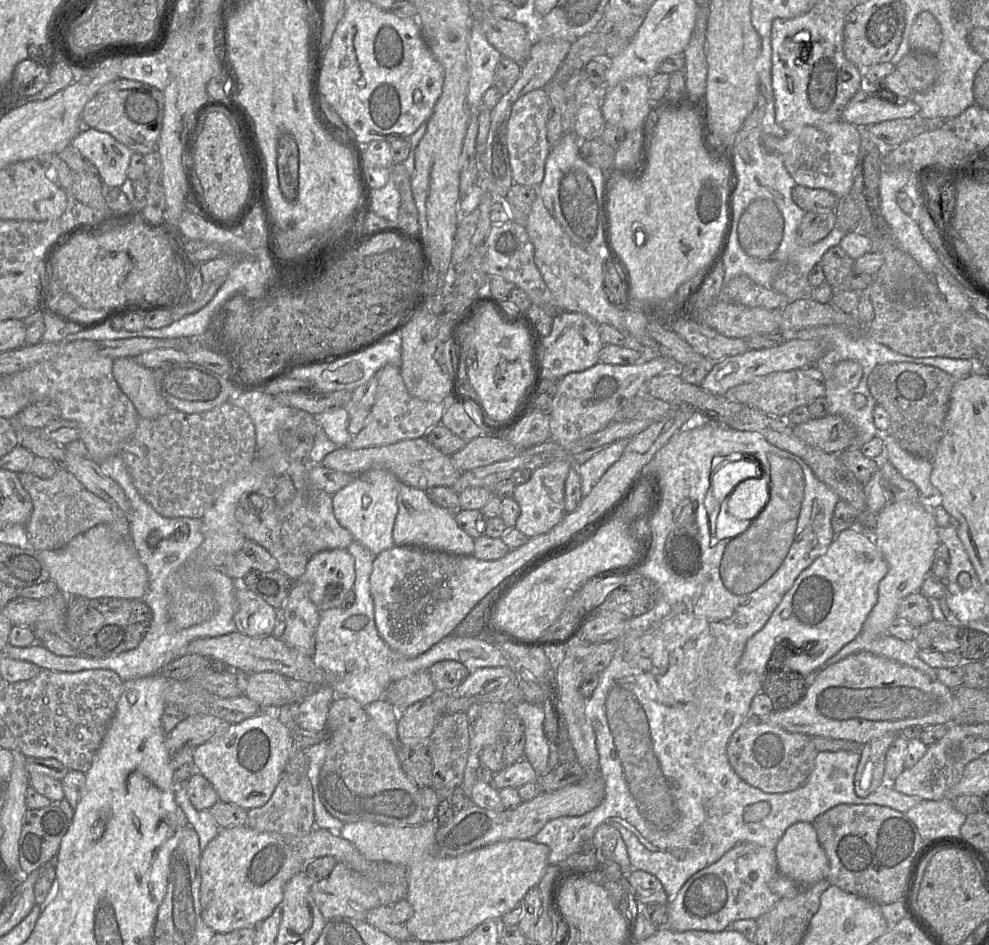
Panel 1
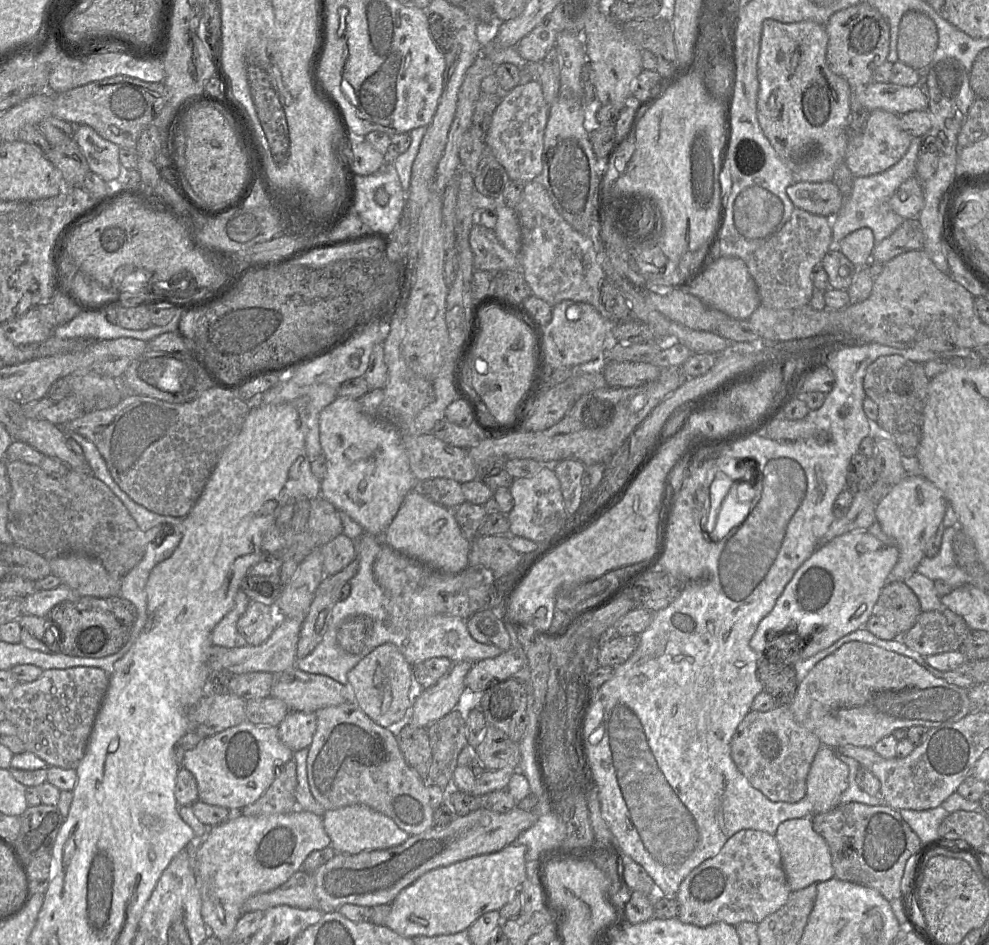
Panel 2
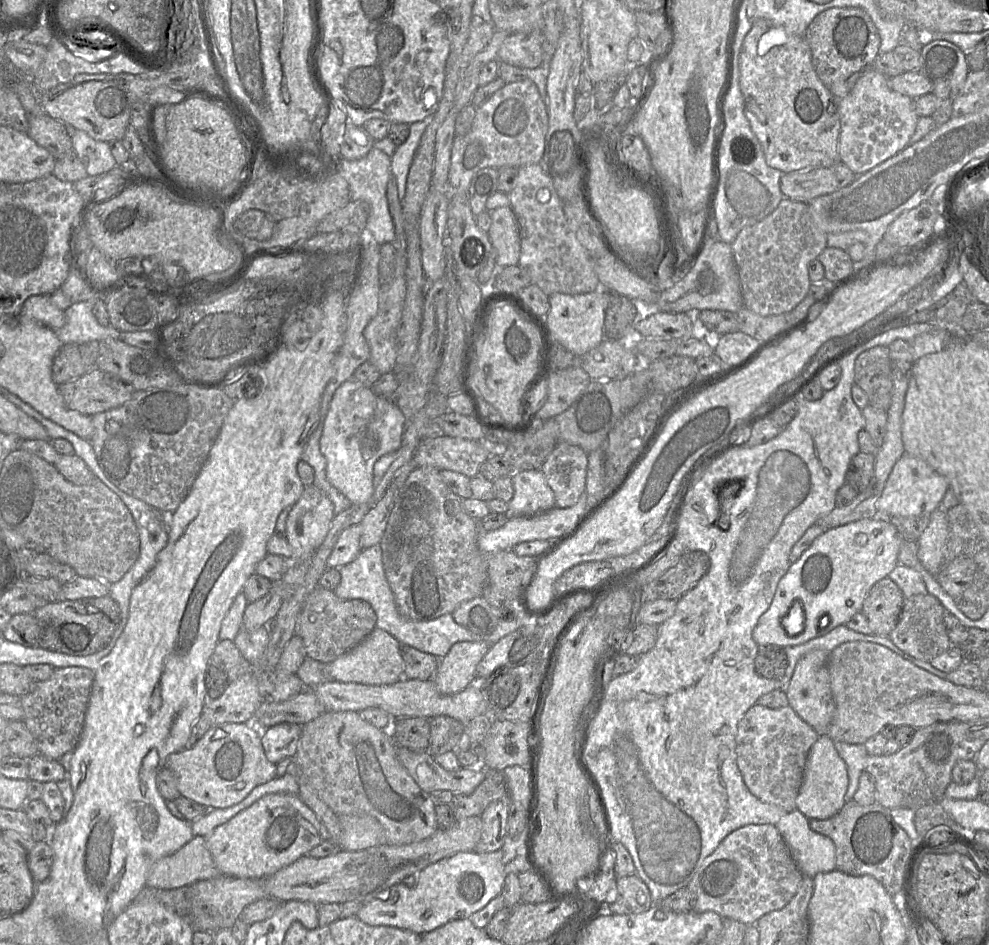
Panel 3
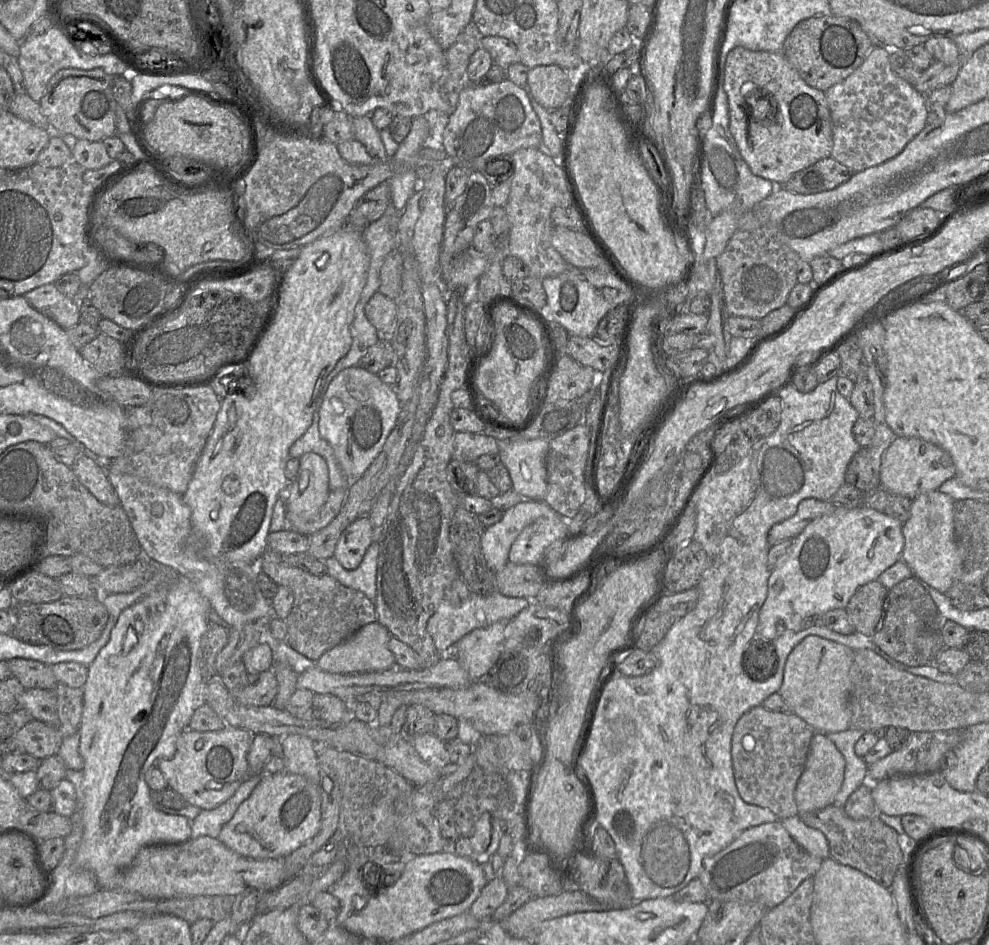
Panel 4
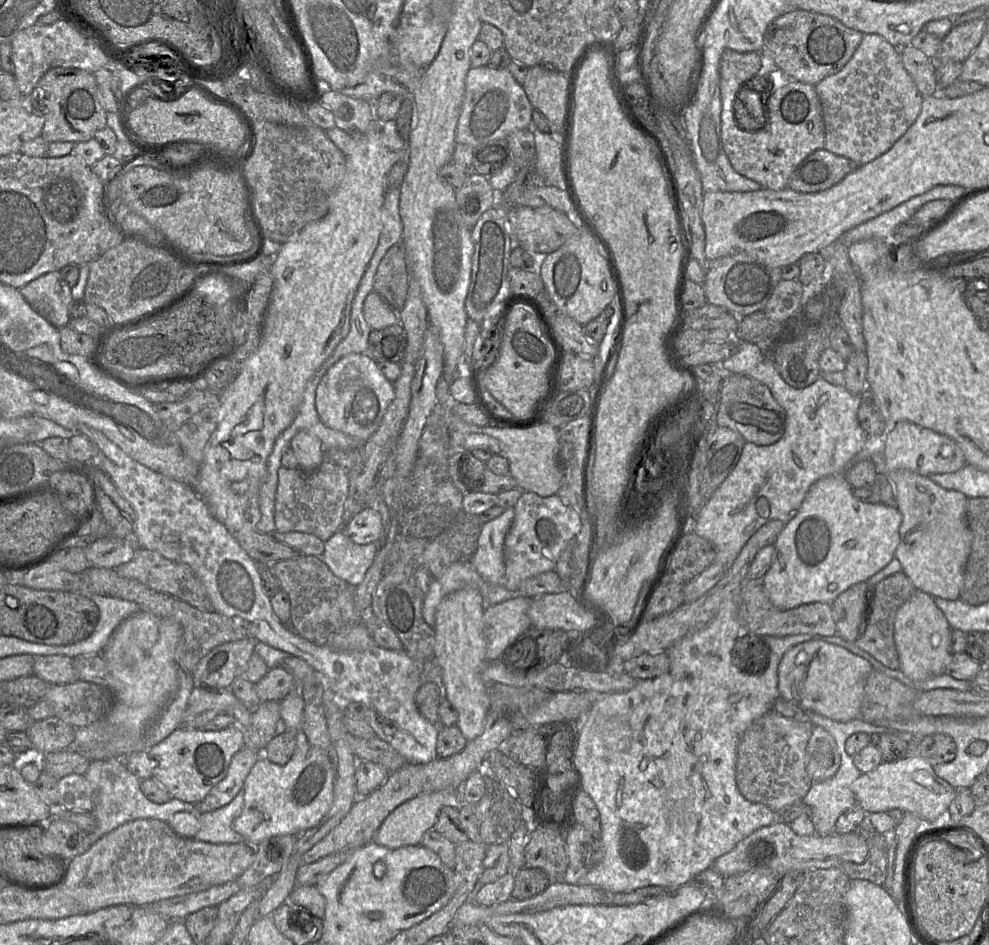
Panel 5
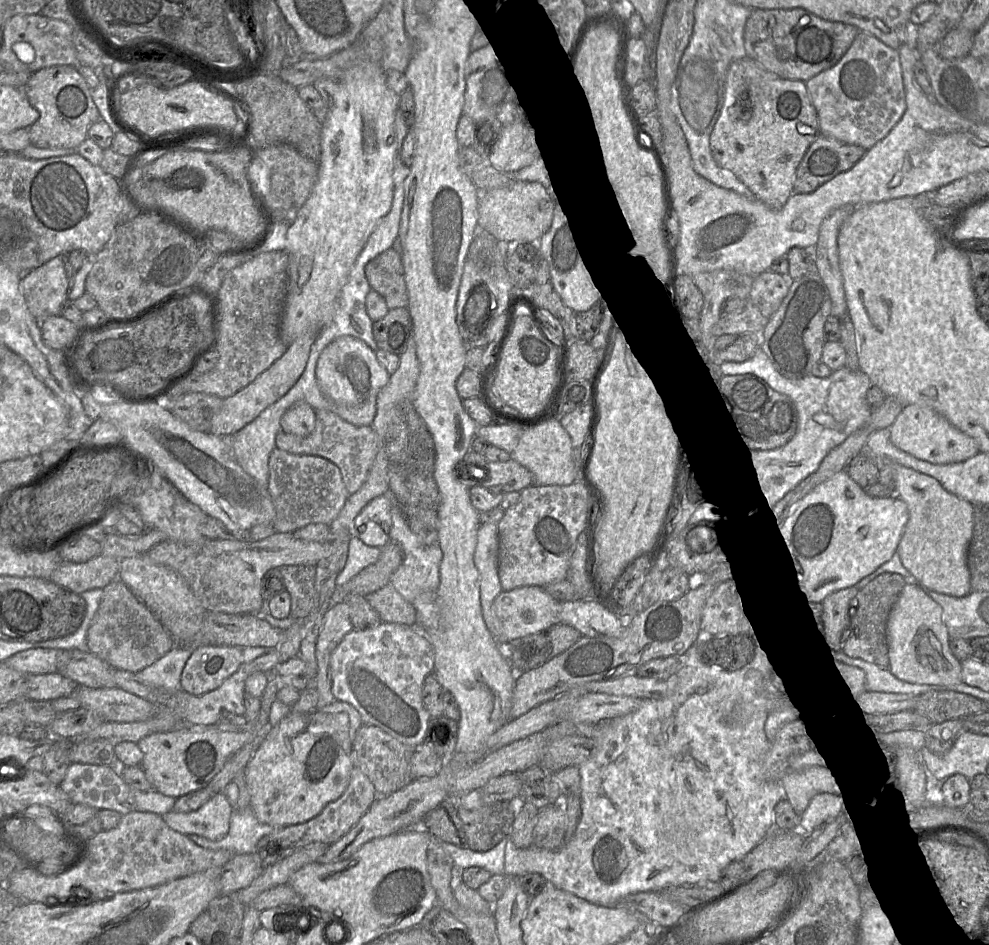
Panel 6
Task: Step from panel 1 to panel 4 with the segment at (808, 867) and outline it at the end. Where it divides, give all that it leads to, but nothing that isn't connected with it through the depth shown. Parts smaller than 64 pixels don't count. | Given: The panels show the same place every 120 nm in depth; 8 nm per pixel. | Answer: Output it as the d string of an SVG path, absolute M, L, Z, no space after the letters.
M798 815L785 818L781 823L805 851L823 860L830 857L828 840L820 830L807 826Z

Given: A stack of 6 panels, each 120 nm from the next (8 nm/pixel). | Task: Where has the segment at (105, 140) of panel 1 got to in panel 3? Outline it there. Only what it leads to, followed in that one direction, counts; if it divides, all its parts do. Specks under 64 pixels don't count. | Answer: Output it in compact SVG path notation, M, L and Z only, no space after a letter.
M77 130L72 136L72 143L89 176L107 173L117 166L108 142L95 140L86 132Z

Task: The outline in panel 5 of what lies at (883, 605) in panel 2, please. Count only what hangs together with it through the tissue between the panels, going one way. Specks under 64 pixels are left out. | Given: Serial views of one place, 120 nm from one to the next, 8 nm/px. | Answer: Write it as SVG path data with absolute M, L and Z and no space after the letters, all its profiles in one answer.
M864 581L854 584L830 603L836 635L850 642L856 641L872 596L872 586Z

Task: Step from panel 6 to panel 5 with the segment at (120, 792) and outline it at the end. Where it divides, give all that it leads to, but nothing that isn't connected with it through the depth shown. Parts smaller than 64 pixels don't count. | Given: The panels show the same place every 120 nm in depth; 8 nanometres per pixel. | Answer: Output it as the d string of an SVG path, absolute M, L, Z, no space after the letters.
M69 774L58 780L58 807L72 812L92 812L94 789L81 774Z

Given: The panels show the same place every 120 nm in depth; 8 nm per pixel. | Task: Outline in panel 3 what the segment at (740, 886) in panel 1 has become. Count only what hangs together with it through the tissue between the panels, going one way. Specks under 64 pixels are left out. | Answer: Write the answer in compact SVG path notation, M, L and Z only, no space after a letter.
M751 824L730 833L686 887L696 894L694 912L713 911L722 918L755 925L765 914L787 905L803 878L776 825Z

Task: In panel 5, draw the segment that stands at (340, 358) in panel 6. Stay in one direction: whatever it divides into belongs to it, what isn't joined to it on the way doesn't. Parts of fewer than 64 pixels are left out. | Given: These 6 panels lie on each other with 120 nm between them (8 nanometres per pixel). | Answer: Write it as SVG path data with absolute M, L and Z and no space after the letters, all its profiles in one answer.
M351 353L326 370L316 388L315 406L327 427L366 442L379 427L394 397L394 383L383 375L378 364L363 353Z

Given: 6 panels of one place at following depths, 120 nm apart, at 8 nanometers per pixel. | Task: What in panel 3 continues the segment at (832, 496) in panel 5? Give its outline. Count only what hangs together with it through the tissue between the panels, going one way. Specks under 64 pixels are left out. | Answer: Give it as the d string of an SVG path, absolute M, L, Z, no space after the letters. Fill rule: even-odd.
M874 517L850 522L827 529L819 535L803 552L800 558L791 563L785 575L780 579L769 608L760 616L753 630L753 639L758 646L775 645L781 648L803 644L813 638L824 635L833 628L845 625L853 615L861 612L868 592L879 580L889 576L899 564L899 551L902 535L888 517ZM797 613L803 622L803 630L795 635L788 634L782 620Z

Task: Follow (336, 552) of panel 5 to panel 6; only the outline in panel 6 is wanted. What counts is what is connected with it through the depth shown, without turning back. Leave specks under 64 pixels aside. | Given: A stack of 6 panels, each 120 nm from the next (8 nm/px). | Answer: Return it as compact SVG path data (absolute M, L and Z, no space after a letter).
M352 536L345 566L336 578L336 585L342 585L359 574L363 569L375 563L382 548L368 546L356 536Z

